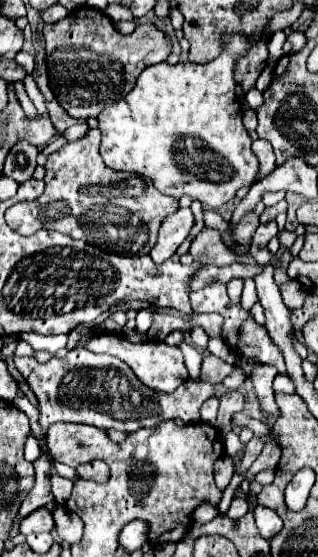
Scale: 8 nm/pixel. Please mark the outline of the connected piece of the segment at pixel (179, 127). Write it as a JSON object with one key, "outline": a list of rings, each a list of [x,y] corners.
{"outline":[[[232,33],[224,37],[222,53],[206,65],[184,61],[178,65],[160,63],[146,67],[140,73],[134,89],[112,107],[100,111],[100,115],[96,117],[98,129],[102,133],[100,155],[104,163],[114,171],[134,171],[142,177],[150,177],[154,181],[154,187],[164,195],[176,199],[180,199],[182,195],[190,195],[202,205],[214,209],[230,201],[240,187],[252,187],[256,181],[258,159],[250,149],[252,141],[242,123],[242,107],[236,99],[234,81],[236,61],[246,55],[250,47],[252,41],[246,35]]]}

